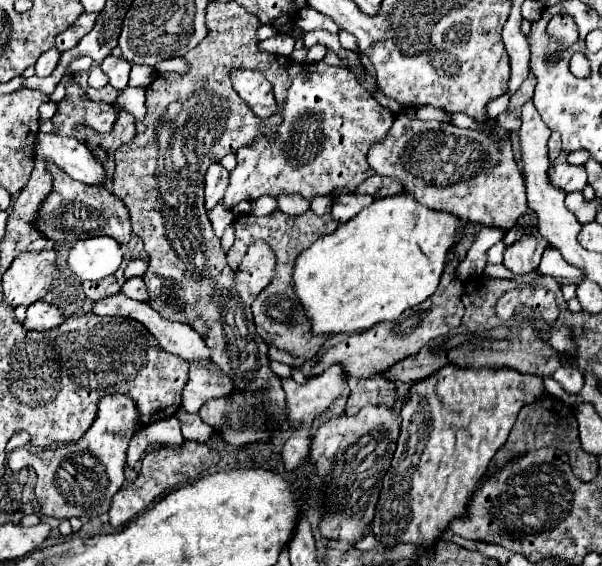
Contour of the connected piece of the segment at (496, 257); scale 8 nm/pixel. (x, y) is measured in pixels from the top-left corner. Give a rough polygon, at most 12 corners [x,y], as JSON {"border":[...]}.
{"border":[[504,242],[494,244],[488,254],[488,264],[502,264]]}

